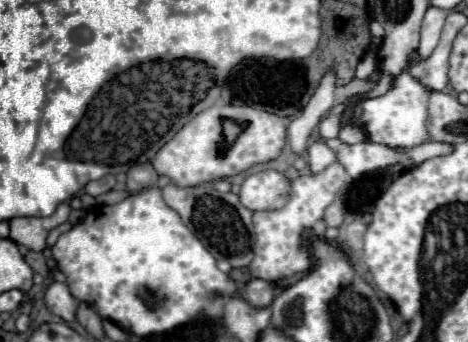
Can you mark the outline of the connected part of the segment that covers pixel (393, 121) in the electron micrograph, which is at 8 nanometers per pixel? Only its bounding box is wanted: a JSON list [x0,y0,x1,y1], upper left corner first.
[355,71,433,149]

